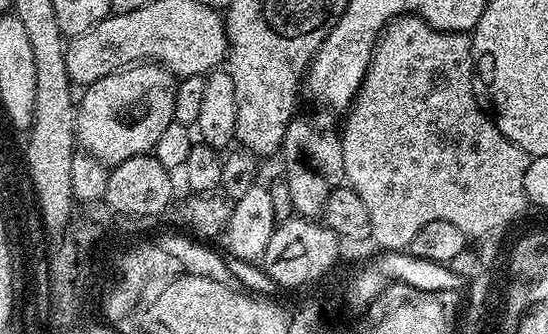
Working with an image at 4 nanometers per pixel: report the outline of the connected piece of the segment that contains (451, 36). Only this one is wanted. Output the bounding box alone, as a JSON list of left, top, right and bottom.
[340,16,531,251]

